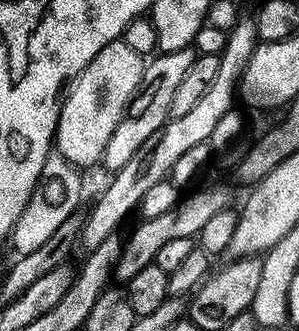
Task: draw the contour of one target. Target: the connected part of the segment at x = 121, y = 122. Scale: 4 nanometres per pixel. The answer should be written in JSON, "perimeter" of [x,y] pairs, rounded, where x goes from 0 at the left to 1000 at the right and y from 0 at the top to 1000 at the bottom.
{"perimeter":[[[632,145],[595,157],[525,160],[492,178],[455,284],[428,308],[415,347],[395,363],[391,384],[355,432],[341,502],[351,502],[361,520],[395,517],[415,495],[431,492],[435,471],[445,471],[502,411],[545,387],[548,372],[565,363],[562,329],[569,302],[582,302],[582,275],[592,272],[609,230],[622,230],[622,205],[649,193],[656,166],[652,148]]]}

